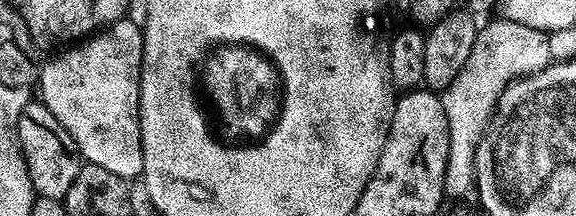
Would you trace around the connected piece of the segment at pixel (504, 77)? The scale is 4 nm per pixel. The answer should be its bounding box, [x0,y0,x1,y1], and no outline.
[439,16,552,199]

